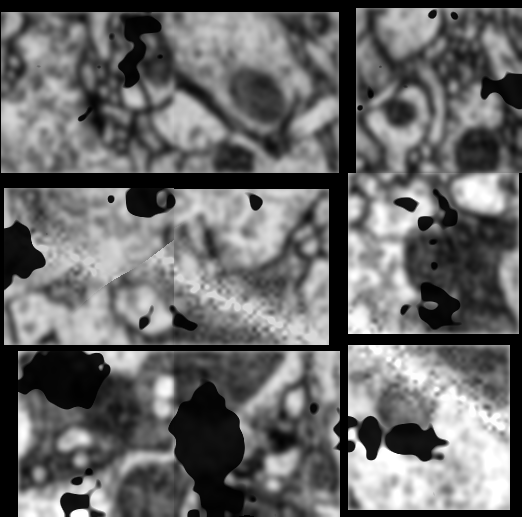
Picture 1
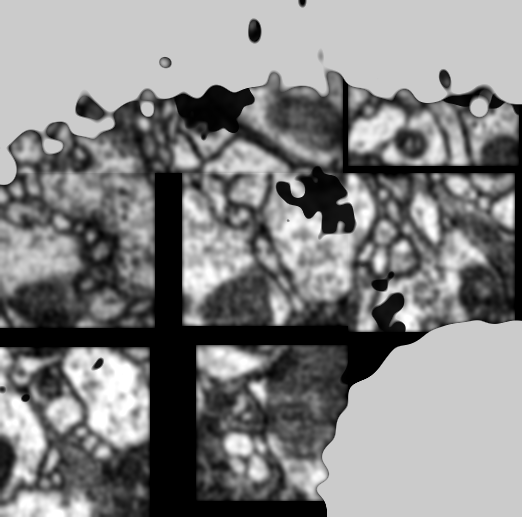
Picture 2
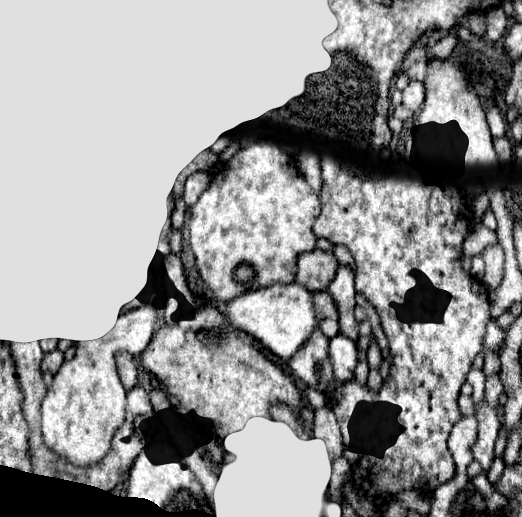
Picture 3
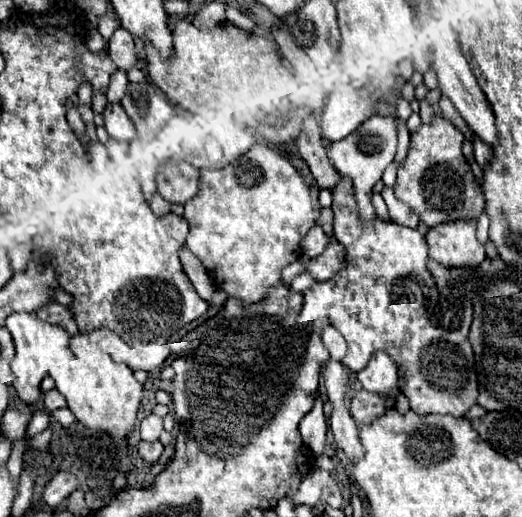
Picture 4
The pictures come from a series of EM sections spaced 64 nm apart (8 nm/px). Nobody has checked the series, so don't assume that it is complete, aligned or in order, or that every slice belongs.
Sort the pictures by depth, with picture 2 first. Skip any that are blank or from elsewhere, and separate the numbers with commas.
2, 1, 4, 3

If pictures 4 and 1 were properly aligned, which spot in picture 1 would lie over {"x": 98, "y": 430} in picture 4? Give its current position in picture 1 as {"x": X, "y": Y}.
{"x": 109, "y": 384}

